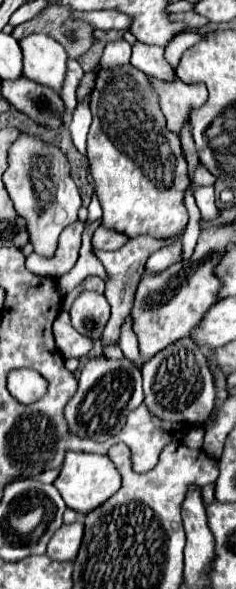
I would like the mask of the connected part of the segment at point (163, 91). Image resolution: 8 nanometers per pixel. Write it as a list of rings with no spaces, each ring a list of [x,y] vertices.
[[[177,75],[173,81],[149,77],[149,85],[159,95],[159,105],[161,113],[165,115],[167,129],[177,137],[189,123],[191,111],[199,109],[201,103],[207,101],[207,87],[203,83],[185,83]]]

